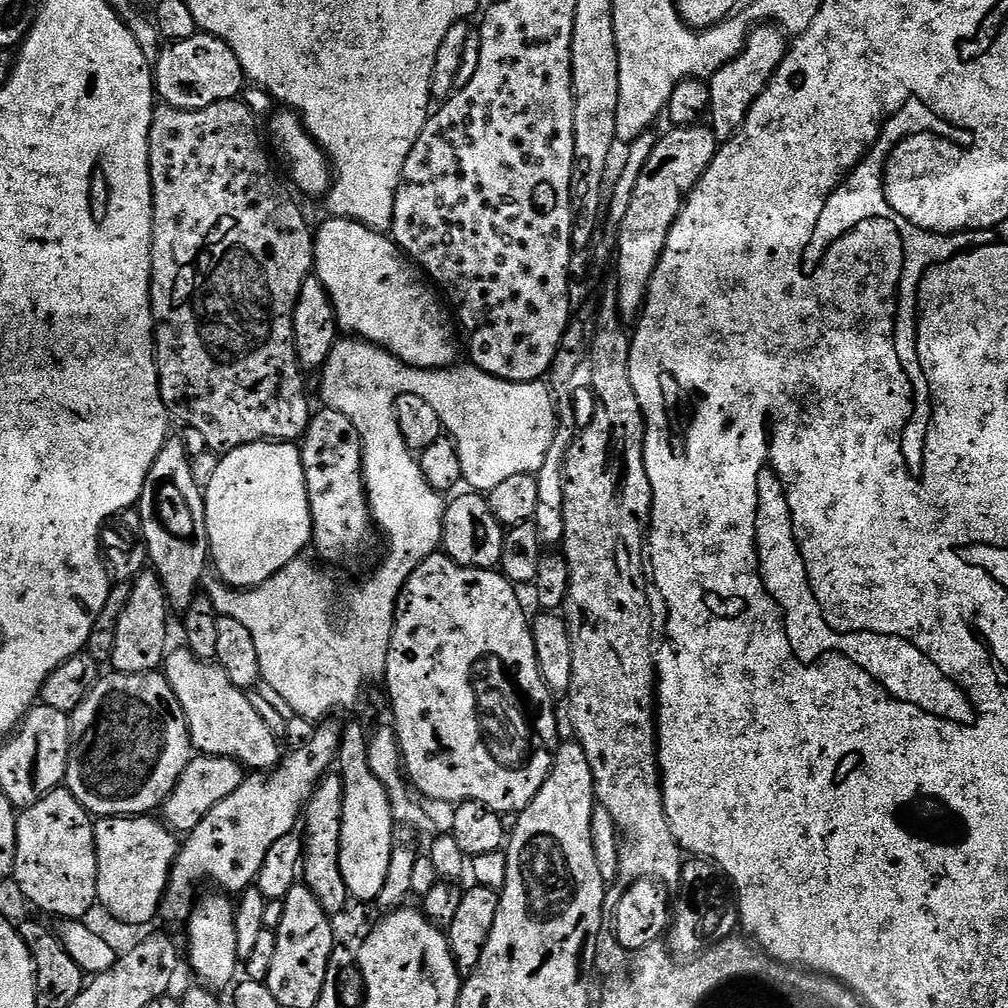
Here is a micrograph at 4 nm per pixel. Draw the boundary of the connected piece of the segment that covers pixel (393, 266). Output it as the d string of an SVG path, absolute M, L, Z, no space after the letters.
M328 218L328 221L324 220L315 229L314 243L314 275L327 289L336 311L336 321L345 333L367 340L369 344L379 344L381 348L386 348L392 355L397 356L403 364L411 364L414 368L435 370L457 363L456 340L452 337L453 321L450 319L449 309L442 303L429 277L421 271L416 261L408 259L396 247L395 240L356 220Z

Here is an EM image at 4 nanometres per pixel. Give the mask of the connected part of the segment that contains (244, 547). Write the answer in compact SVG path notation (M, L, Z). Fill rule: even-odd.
M255 440L253 444L243 444L237 448L227 449L217 459L214 474L203 485L202 491L204 494L204 509L206 510L206 530L208 531L210 564L214 572L216 568L215 575L232 588L247 590L258 587L262 582L274 578L274 574L278 574L278 570L282 570L282 566L301 559L303 552L300 551L304 547L307 549L312 543L312 507L310 506L310 498L308 497L302 454L300 453L300 448L295 443L281 442L279 440Z

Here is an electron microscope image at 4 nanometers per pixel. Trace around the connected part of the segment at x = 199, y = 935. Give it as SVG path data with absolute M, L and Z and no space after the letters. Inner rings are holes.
M212 890L209 896L201 895L195 901L192 915L186 921L188 927L188 952L186 948L186 960L192 963L196 976L201 985L213 990L225 990L233 987L237 979L236 967L242 964L238 954L238 933L234 930L234 918L236 917L236 904L227 895Z

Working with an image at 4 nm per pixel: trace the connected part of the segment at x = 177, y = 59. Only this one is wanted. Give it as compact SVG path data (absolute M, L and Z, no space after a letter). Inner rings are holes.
M197 31L194 38L171 42L154 60L156 95L161 101L182 110L202 110L214 102L237 99L246 87L246 77L234 50L217 36Z

